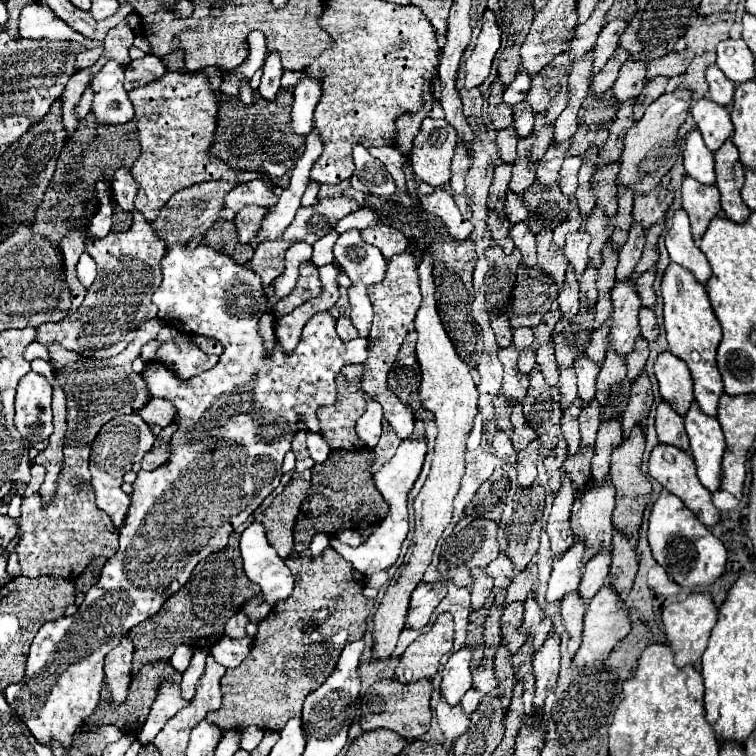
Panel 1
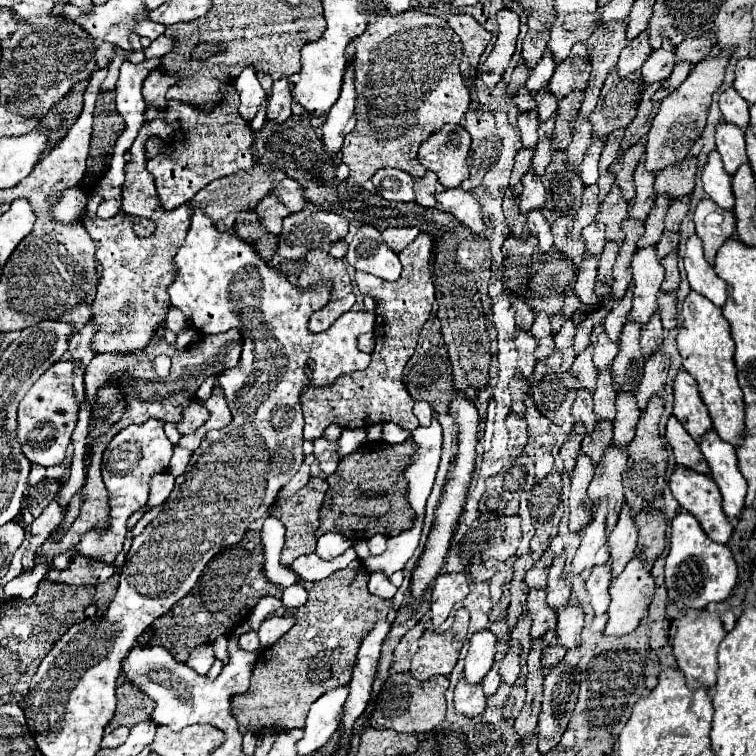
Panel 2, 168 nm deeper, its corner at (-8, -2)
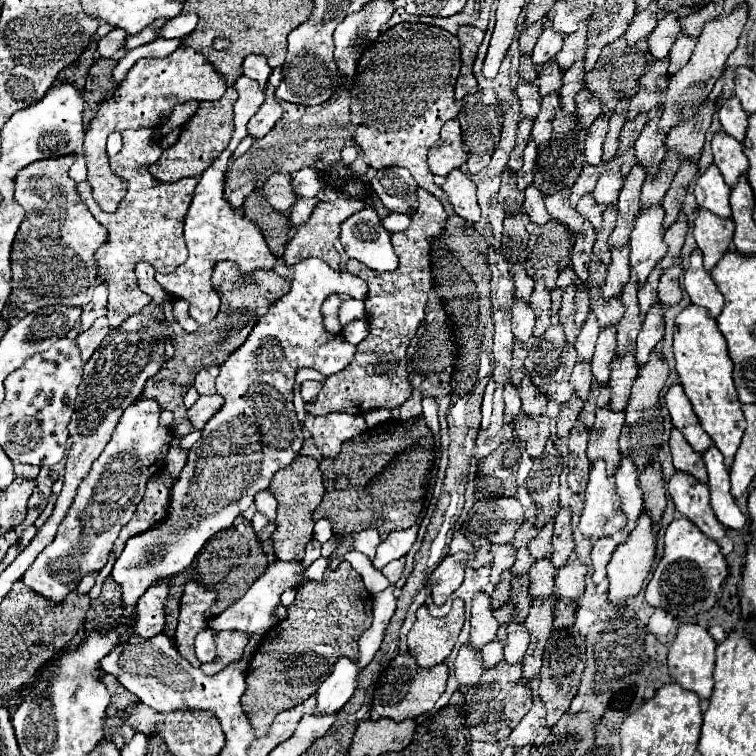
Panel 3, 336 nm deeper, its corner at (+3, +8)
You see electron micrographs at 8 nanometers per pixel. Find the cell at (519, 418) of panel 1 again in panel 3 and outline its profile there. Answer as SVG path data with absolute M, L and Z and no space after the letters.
M525 376L521 380L519 396L521 396L521 402L523 402L523 412L529 414L529 416L537 416L537 412L545 412L545 406L549 404L549 400L537 388L533 388L529 376Z

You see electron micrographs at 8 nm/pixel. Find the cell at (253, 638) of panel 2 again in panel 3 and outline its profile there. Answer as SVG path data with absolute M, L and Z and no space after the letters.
M233 630L217 632L217 656L219 656L221 660L219 660L217 664L201 666L201 670L203 670L205 674L215 674L215 672L219 672L225 664L239 660L241 654L243 654L243 648L247 646L247 640L249 640L249 634L245 634L245 632L233 632Z

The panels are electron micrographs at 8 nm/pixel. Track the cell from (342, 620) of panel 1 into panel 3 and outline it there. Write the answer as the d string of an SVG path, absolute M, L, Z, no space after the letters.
M343 560L335 570L327 568L323 582L303 582L297 588L295 602L287 610L287 618L263 636L249 662L247 690L241 696L241 706L255 734L263 736L279 712L291 710L313 696L341 656L355 660L357 638L369 624L371 594L349 562Z

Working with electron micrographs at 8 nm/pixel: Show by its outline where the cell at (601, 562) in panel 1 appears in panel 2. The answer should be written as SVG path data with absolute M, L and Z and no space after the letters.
M628 504L622 506L620 518L616 528L610 532L610 564L612 564L612 576L618 576L624 566L636 556L638 546L638 524L634 522L632 508Z

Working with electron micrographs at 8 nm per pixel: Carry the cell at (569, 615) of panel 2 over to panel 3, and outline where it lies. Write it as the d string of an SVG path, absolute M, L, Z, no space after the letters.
M571 558L555 576L555 592L559 600L577 602L585 588L585 572L587 566L577 558Z

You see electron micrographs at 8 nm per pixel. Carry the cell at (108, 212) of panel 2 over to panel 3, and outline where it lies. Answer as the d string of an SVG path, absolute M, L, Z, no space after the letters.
M177 48L167 58L141 58L127 74L127 78L119 84L115 94L99 104L97 118L93 118L83 144L83 156L87 162L87 182L93 188L93 198L99 204L101 210L113 212L113 208L119 206L121 198L125 196L125 184L121 178L117 178L107 162L105 152L105 140L111 132L127 130L127 128L143 128L161 126L177 102L187 100L219 100L225 92L225 80L215 72L215 68L209 64L209 60L195 52L193 48Z

